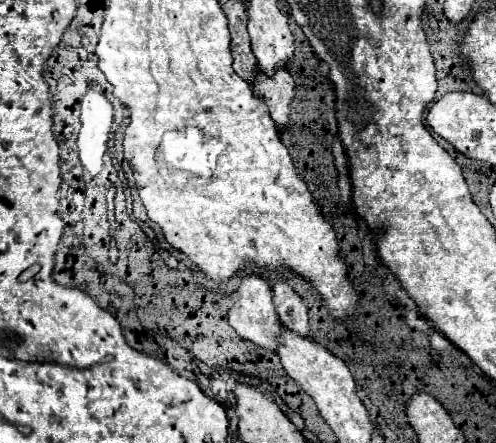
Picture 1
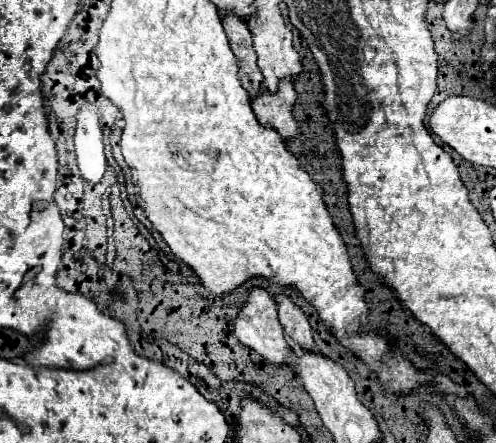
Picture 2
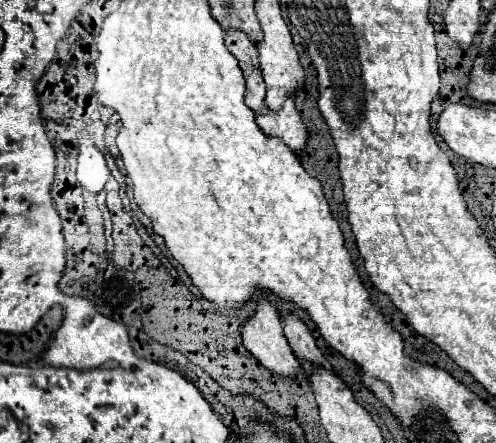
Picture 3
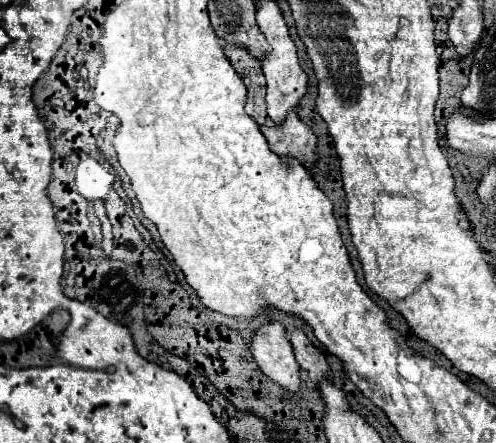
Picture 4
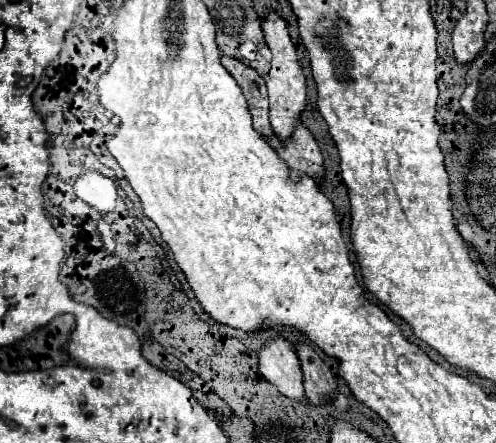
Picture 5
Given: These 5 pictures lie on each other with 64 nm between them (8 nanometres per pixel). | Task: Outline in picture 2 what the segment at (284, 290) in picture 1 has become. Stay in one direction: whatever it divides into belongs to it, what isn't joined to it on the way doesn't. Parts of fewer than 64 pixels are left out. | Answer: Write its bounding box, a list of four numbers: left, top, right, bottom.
[278,294,314,350]

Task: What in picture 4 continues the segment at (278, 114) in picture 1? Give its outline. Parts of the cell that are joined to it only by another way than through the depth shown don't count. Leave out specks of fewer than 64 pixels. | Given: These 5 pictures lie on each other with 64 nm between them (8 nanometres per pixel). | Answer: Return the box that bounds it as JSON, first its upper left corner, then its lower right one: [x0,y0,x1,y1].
[260,110,316,168]

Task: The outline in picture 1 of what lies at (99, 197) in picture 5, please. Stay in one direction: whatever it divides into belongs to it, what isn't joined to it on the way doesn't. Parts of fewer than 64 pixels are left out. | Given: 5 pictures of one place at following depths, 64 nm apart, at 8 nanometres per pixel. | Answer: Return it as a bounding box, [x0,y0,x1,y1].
[78,84,114,174]

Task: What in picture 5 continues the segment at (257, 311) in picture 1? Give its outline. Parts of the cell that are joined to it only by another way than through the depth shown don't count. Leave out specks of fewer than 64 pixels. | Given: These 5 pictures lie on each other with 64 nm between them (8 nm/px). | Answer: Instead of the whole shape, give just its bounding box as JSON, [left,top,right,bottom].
[258,334,304,400]

